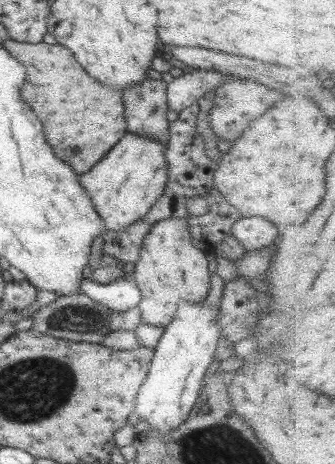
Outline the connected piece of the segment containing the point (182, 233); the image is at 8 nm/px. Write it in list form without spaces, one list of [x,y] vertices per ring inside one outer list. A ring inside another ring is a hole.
[[[185,218],[159,220],[143,239],[139,258],[131,275],[142,292],[142,299],[138,304],[141,310],[140,324],[165,328],[172,322],[173,313],[181,304],[205,300],[211,277],[208,262],[203,247],[193,239],[191,226]]]

